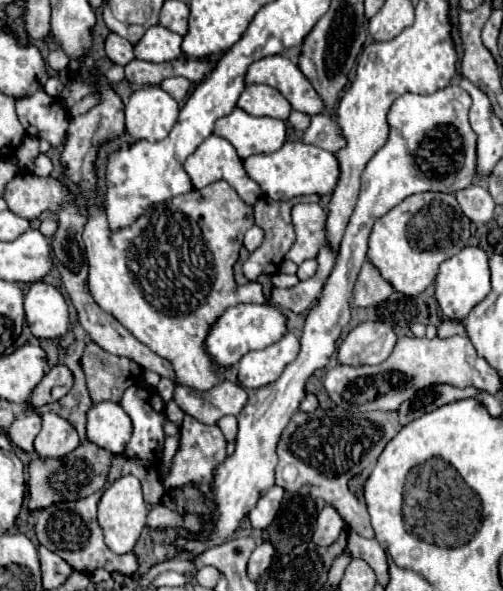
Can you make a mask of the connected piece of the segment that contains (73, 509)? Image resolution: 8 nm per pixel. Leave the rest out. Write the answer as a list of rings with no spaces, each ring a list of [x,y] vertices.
[[[101,492],[91,494],[89,498],[77,500],[77,502],[63,502],[63,504],[53,504],[49,508],[43,508],[35,512],[37,516],[37,540],[59,554],[73,570],[91,574],[95,568],[105,568],[109,572],[119,570],[123,574],[133,574],[137,570],[137,558],[133,554],[123,554],[117,556],[113,554],[105,542],[103,542],[103,532],[101,526],[97,524],[97,502],[99,502]]]

